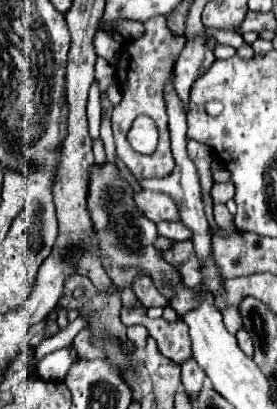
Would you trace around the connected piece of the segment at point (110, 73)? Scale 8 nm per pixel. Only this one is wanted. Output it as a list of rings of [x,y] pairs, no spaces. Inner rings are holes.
[[[98,58],[98,62],[96,62],[96,80],[100,82],[100,92],[102,94],[104,94],[106,84],[116,82],[116,72],[114,72],[114,68],[110,68],[110,64],[104,58]]]

